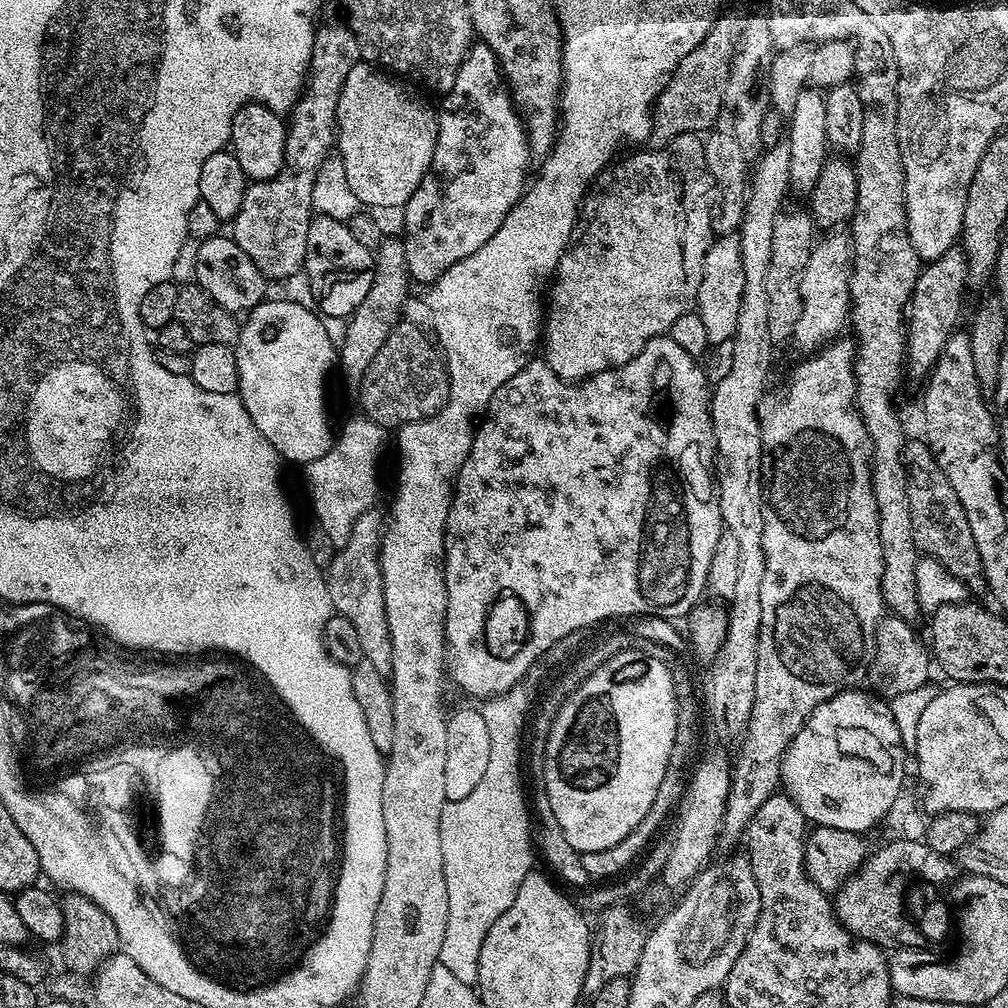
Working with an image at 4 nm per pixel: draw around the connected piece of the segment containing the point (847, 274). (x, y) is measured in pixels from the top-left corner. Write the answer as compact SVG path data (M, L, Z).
M844 230L829 231L812 246L802 279L802 314L791 337L807 350L825 347L833 338L839 337L843 333L840 331L849 323L852 295L848 284L852 281L852 249L852 237Z

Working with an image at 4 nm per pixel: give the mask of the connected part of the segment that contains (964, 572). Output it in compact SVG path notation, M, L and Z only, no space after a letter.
M938 470L933 471L929 480L921 482L908 493L908 503L912 509L912 533L917 553L929 556L939 567L945 568L953 578L971 582L980 580L982 569L978 558L978 548L974 546L974 536L966 522L962 502L954 494L954 486Z

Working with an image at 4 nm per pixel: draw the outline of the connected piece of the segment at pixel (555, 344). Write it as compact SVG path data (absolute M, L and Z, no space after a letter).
M682 134L675 136L667 144L652 146L649 149L649 152L636 152L633 156L626 157L621 164L613 163L593 180L584 203L580 205L572 242L562 254L556 267L555 279L550 284L550 299L546 304L546 319L542 324L542 356L550 366L550 370L554 370L554 374L558 374L566 381L586 380L595 372L605 372L608 368L616 368L619 364L630 362L630 358L634 358L644 349L648 340L671 333L674 322L678 322L682 314L691 312L696 307L696 295L698 286L702 282L702 266L706 258L706 250L714 239L714 231L712 232L714 208L710 203L712 175L708 173L706 166L704 142L699 135Z

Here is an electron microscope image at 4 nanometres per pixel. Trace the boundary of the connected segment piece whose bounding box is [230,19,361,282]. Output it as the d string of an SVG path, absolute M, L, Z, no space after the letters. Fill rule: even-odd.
M343 19L317 23L314 29L308 74L300 97L286 116L288 133L282 170L269 180L251 181L242 194L238 214L230 221L231 239L246 250L250 262L272 282L283 282L303 269L314 182L320 167L329 159L328 151L333 151L338 140L336 111L346 74L361 59L356 35Z

